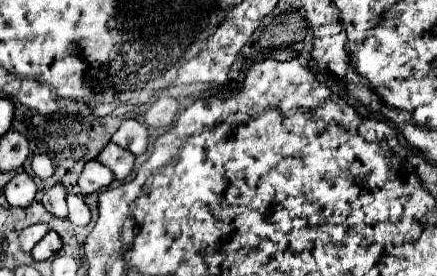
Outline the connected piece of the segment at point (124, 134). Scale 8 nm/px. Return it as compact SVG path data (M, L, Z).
M124 120L122 126L114 132L112 142L128 148L132 154L144 154L148 146L148 128L138 120Z

